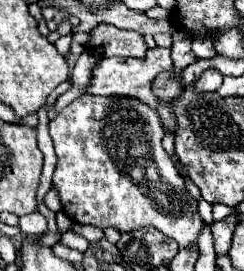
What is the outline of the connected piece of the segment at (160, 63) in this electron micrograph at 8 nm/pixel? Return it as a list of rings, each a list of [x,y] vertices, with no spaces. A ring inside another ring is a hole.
[[[163,47],[149,49],[145,59],[109,59],[109,57],[105,57],[93,67],[93,77],[91,77],[91,85],[89,85],[87,93],[91,93],[91,95],[131,97],[131,99],[139,99],[141,103],[147,103],[147,107],[155,107],[153,93],[151,93],[151,83],[163,71],[173,71],[171,51],[163,49]]]

